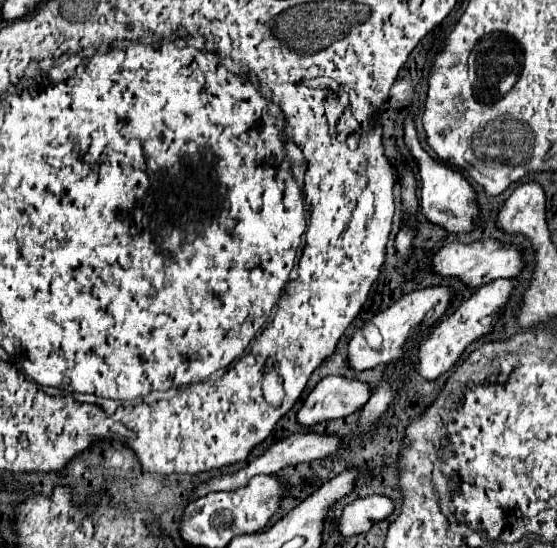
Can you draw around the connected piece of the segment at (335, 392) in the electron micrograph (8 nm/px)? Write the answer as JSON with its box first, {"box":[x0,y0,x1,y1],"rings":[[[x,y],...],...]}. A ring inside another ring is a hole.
{"box":[297,376,371,426],"rings":[[[327,376],[311,390],[301,410],[297,412],[297,420],[303,426],[313,426],[331,418],[345,418],[361,410],[369,396],[371,388],[363,380]]]}

